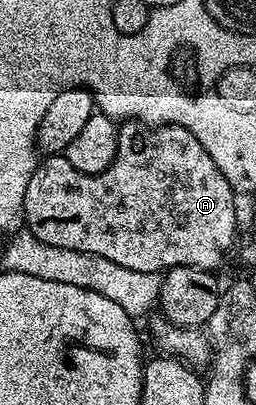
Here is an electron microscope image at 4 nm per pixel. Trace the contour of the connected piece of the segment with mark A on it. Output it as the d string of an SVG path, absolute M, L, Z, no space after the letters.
M126 121L118 129L116 157L112 161L112 165L100 172L99 175L85 175L80 173L80 169L72 169L65 154L46 155L32 173L32 181L28 181L28 189L24 189L22 217L25 230L39 244L59 247L60 249L72 249L89 255L102 255L106 259L116 261L116 265L124 265L126 269L162 273L172 267L199 267L205 271L217 272L218 266L222 263L222 250L233 241L234 234L238 231L238 215L234 212L234 198L236 198L234 188L220 173L220 169L216 169L216 165L210 154L207 153L204 144L188 128L177 125L151 125L137 121Z

